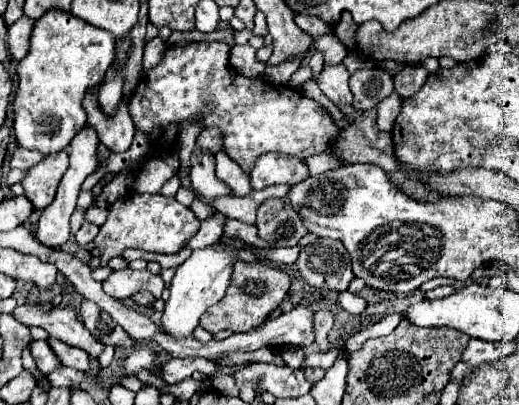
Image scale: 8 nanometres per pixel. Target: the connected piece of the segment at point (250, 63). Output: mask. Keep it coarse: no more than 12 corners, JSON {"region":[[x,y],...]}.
{"region":[[232,46],[232,68],[248,78],[264,74],[252,46]]}

